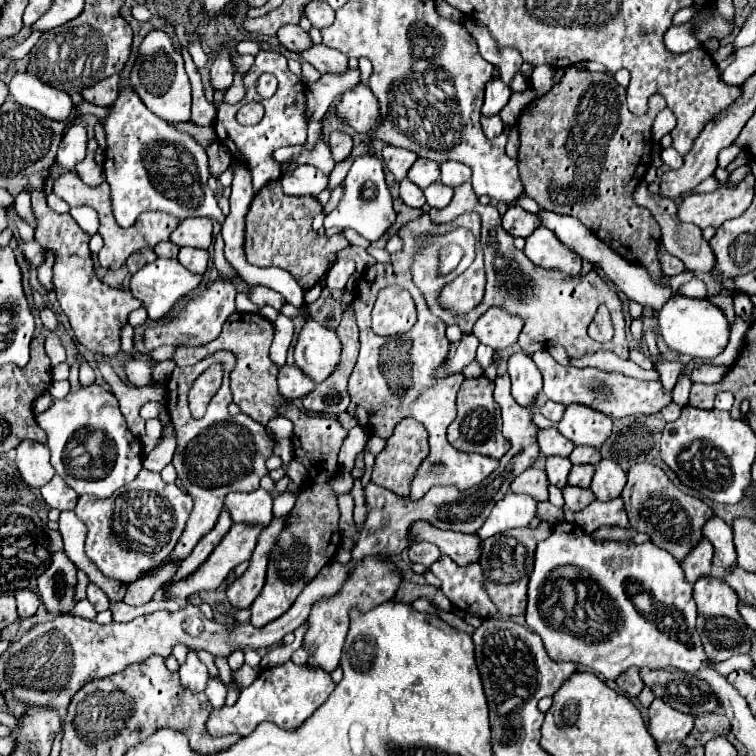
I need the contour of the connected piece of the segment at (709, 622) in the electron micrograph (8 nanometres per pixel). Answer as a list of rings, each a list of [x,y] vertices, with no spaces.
[[[704,576],[694,584],[694,600],[698,606],[698,624],[704,652],[712,662],[722,662],[732,658],[734,654],[748,654],[750,650],[750,630],[744,624],[738,612],[738,596],[736,592],[716,576]]]

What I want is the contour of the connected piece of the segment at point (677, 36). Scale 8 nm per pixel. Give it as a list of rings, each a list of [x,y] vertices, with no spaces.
[[[686,22],[686,24],[680,24],[680,26],[670,26],[666,30],[666,34],[664,34],[664,46],[666,46],[668,52],[672,52],[672,54],[684,54],[684,52],[690,52],[694,48],[700,48],[700,44],[696,44],[696,38],[692,38],[692,34],[688,32],[688,24],[692,24],[692,22]]]

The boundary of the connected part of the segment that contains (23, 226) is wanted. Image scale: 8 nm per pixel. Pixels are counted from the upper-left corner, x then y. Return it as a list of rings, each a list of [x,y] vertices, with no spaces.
[[[10,210],[9,213],[12,215],[13,220],[15,221],[15,225],[17,228],[17,231],[23,241],[30,241],[32,240],[32,233],[34,233],[34,229],[30,227],[26,222],[21,222],[24,221],[18,213],[15,210]]]

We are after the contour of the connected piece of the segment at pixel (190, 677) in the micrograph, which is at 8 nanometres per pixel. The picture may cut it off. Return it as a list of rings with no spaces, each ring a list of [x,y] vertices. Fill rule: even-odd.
[[[190,650],[188,652],[188,658],[186,662],[180,666],[180,680],[184,686],[192,688],[194,692],[202,692],[206,688],[206,682],[210,678],[208,674],[208,668],[202,664],[202,660],[198,658],[196,650]]]

